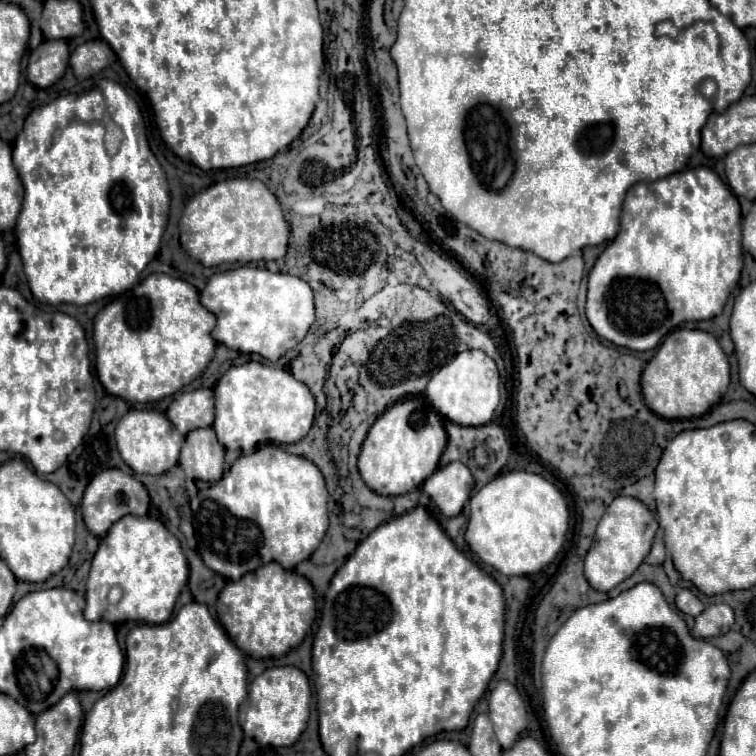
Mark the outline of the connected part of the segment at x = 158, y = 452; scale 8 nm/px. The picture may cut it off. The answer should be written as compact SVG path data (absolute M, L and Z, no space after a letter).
M131 409L117 423L115 441L117 441L117 449L123 457L123 461L135 473L161 475L177 465L183 437L175 431L175 427L171 427L171 435L169 435L169 419L163 413L147 411L147 409Z

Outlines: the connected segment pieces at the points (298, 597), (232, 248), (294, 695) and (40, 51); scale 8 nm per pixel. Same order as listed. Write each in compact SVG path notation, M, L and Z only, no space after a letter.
M275 561L261 565L259 569L243 575L239 581L229 581L219 593L215 609L231 641L255 659L281 657L289 649L297 647L316 618L311 583L303 575L283 569Z
M233 178L220 181L203 189L191 197L179 221L181 247L205 267L215 267L221 263L249 263L249 261L271 261L281 259L287 251L289 223L283 217L277 197L267 189L263 181L249 178Z
M271 667L257 675L249 685L249 697L239 707L239 725L243 733L259 745L287 747L299 739L309 721L311 687L307 675L297 667Z
M65 39L43 41L29 55L27 79L35 87L49 87L63 77L69 63L69 45Z

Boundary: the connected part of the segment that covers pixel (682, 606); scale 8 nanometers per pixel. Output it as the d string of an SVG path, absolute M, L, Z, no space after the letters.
M681 589L679 593L677 593L677 597L675 597L675 605L677 605L677 609L681 611L681 613L685 613L685 615L693 615L693 617L697 617L703 609L705 609L705 605L689 591L689 589Z

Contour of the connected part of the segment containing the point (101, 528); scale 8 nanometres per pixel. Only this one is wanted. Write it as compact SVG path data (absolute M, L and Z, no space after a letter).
M107 469L107 471L101 471L97 477L93 477L93 481L87 485L83 501L81 501L83 521L95 537L105 537L109 527L115 521L119 521L123 515L129 515L129 513L145 515L147 509L149 509L149 493L147 493L145 485L119 469Z

